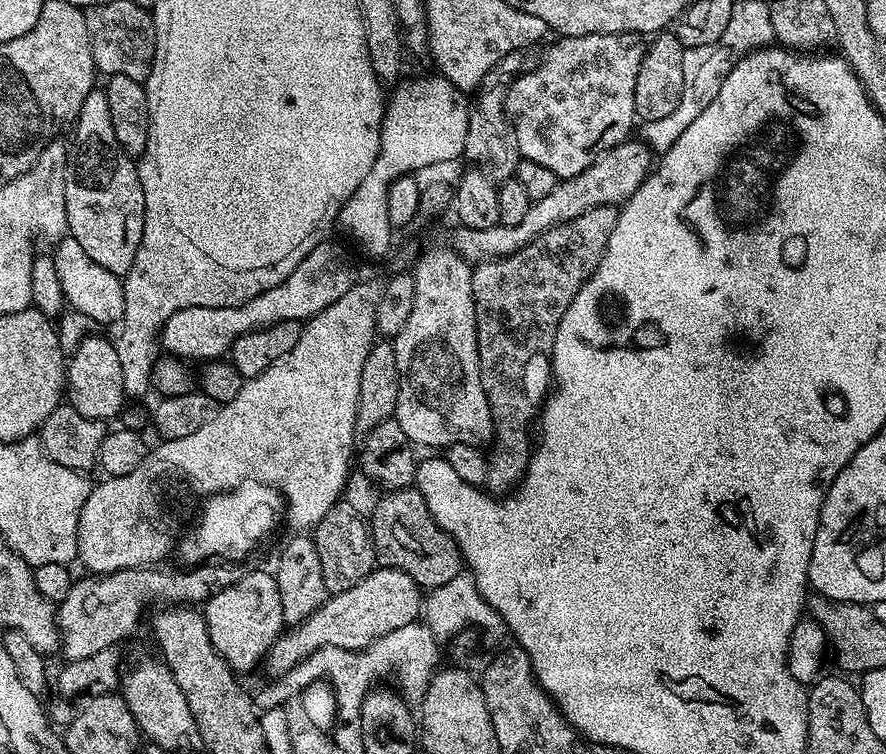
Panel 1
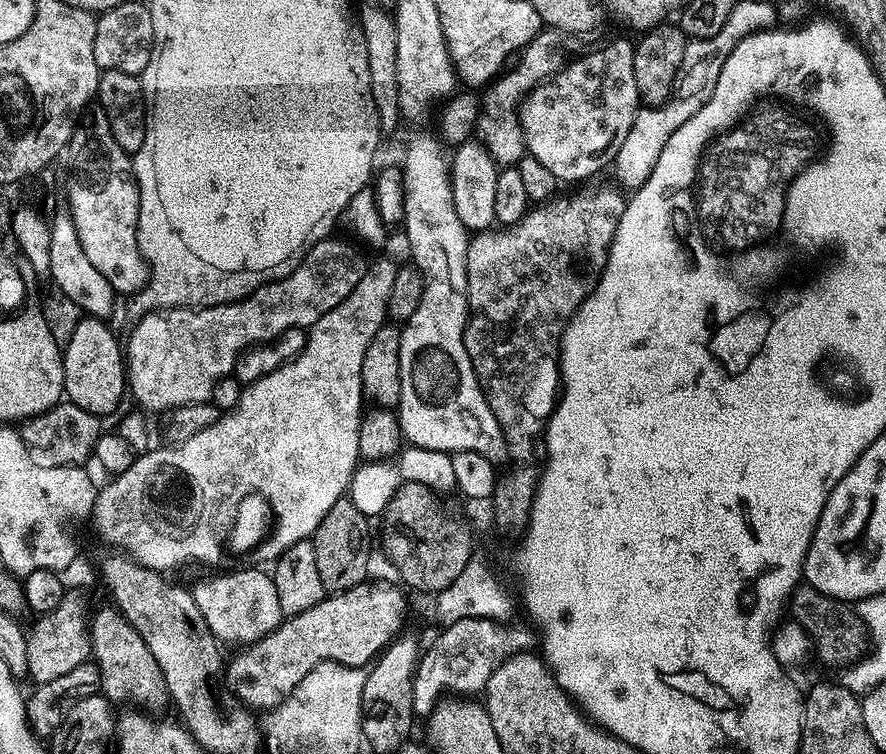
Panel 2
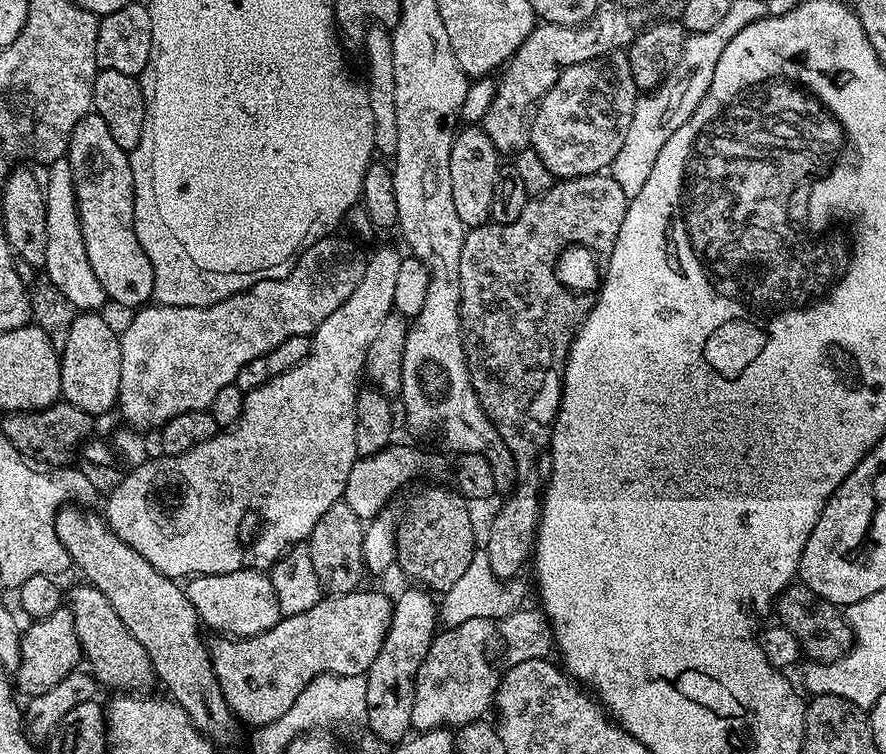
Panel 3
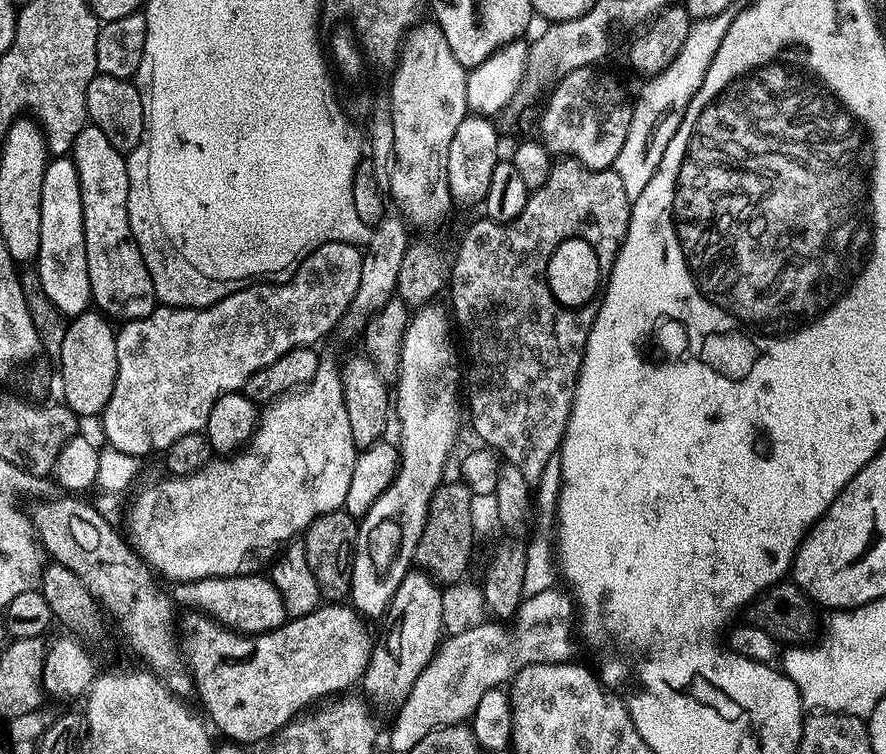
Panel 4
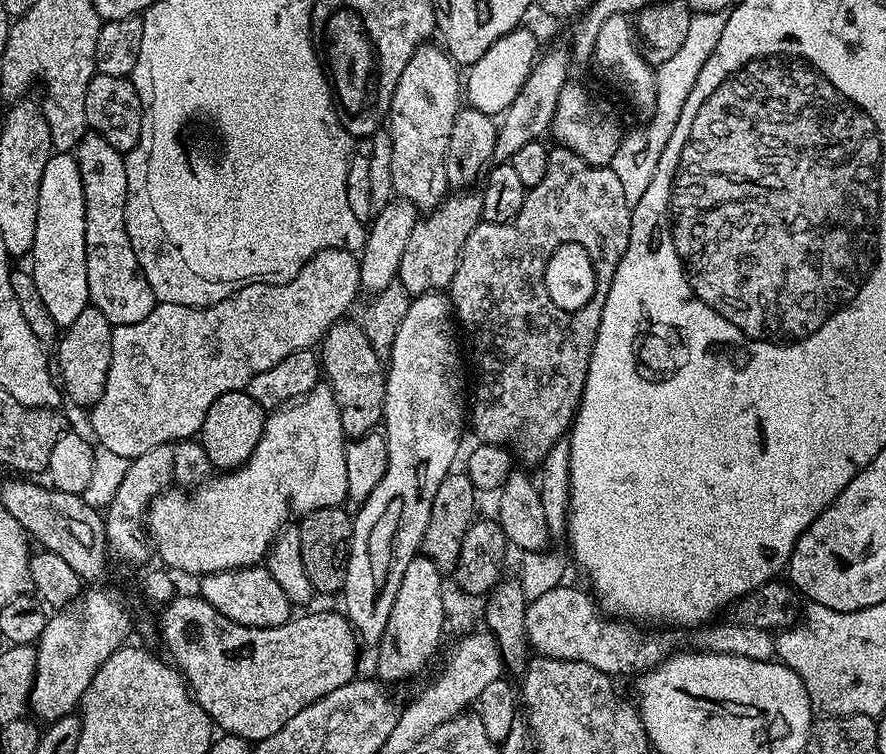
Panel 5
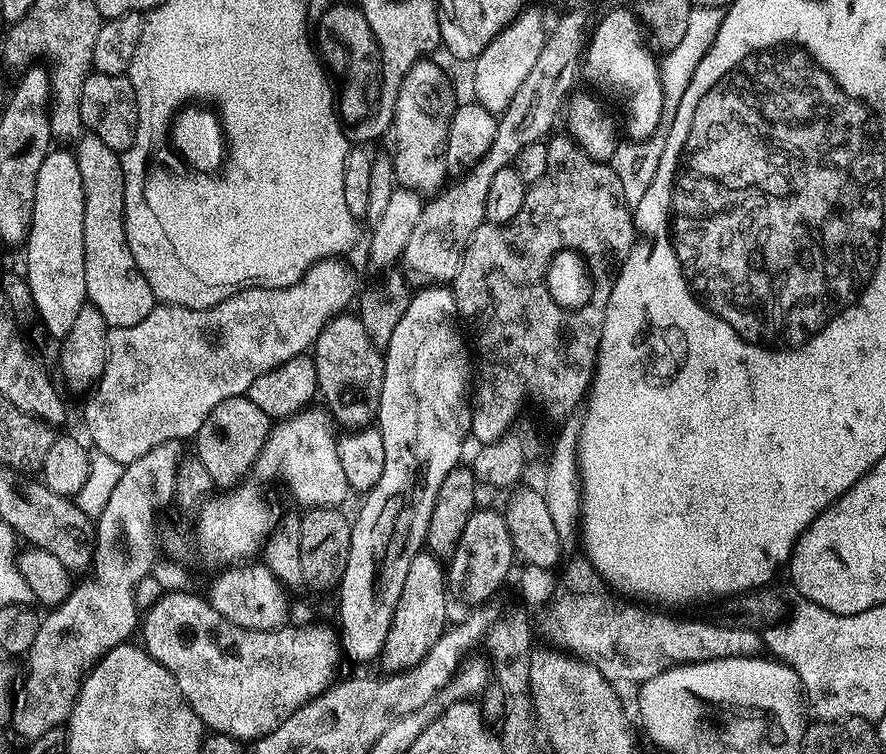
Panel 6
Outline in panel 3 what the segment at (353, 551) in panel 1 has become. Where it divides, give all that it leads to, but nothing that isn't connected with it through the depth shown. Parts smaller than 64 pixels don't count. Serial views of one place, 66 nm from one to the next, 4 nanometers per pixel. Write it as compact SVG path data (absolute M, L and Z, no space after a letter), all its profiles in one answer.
M346 503L335 504L318 518L314 530L306 541L310 550L310 558L314 562L314 574L318 574L321 589L328 596L341 596L357 591L366 577L364 562L364 529L365 521L350 510Z

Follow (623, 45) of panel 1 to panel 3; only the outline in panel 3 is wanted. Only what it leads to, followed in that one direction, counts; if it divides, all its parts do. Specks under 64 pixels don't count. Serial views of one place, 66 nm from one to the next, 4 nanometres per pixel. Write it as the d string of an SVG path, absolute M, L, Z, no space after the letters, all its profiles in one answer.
M617 50L570 66L550 86L530 116L530 146L546 162L553 177L573 180L575 176L603 173L630 130L638 89L630 74L627 51Z

